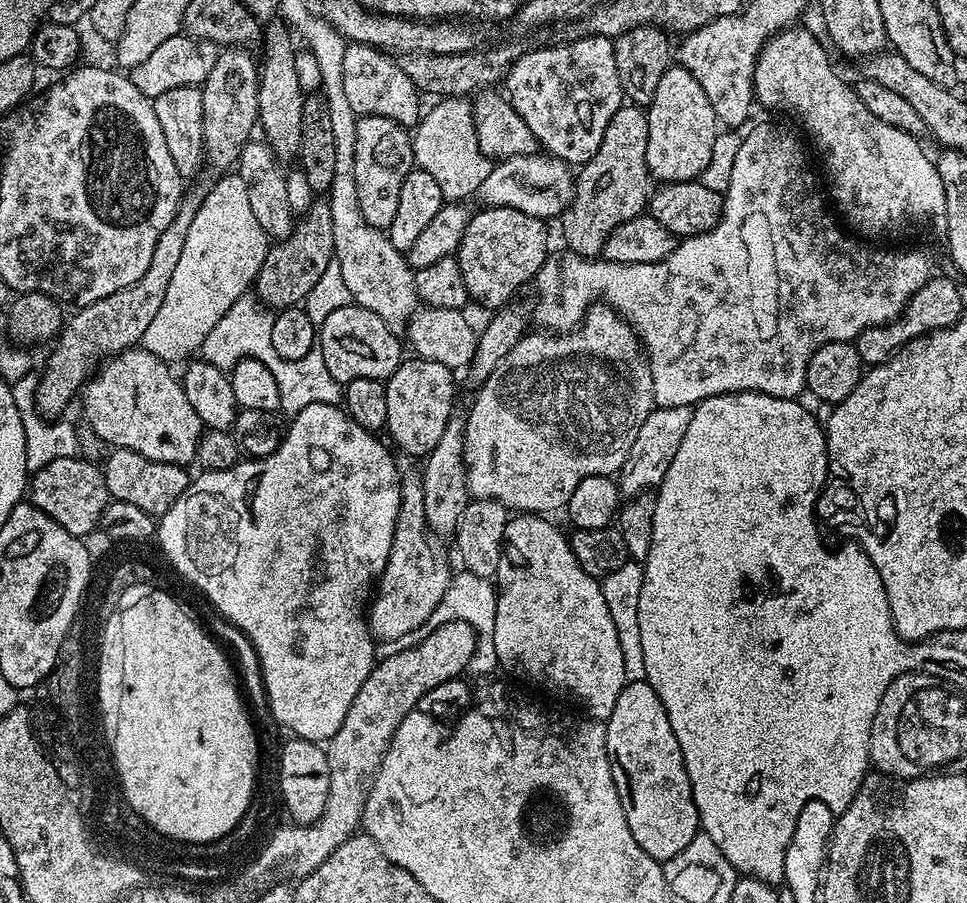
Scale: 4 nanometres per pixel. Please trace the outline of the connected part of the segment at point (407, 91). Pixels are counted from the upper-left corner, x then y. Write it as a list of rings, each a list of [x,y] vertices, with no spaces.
[[[349,43],[345,50],[342,73],[347,101],[350,102],[357,117],[381,116],[405,126],[415,125],[420,119],[421,93],[416,85],[410,82],[410,78],[402,74],[399,63],[387,51],[370,44]]]

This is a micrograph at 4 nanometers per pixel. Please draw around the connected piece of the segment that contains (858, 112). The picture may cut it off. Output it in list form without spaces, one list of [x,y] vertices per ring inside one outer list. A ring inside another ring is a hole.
[[[788,26],[784,28],[779,34],[769,37],[765,41],[763,48],[760,50],[760,56],[756,60],[754,66],[754,78],[752,79],[752,91],[754,93],[754,100],[757,105],[765,104],[768,108],[777,108],[780,112],[796,112],[796,116],[800,120],[804,120],[804,128],[812,135],[812,140],[816,143],[818,151],[824,155],[824,164],[828,167],[828,176],[832,179],[832,196],[836,199],[836,204],[840,207],[840,212],[857,228],[857,233],[868,236],[896,236],[899,232],[916,232],[919,228],[928,228],[931,224],[944,224],[944,215],[946,214],[946,190],[942,186],[942,178],[938,174],[933,157],[927,156],[924,153],[924,148],[919,143],[921,142],[917,137],[912,136],[908,132],[903,132],[896,129],[892,125],[887,125],[881,119],[875,117],[862,104],[862,99],[855,92],[851,83],[844,81],[838,73],[832,69],[832,60],[828,57],[826,49],[820,45],[820,40],[812,32],[807,32],[804,28],[796,28],[798,26]]]

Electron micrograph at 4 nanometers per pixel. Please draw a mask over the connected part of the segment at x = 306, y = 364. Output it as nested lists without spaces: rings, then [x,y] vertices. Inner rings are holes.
[[[245,294],[236,299],[231,304],[230,310],[214,324],[214,329],[210,330],[203,339],[203,344],[198,349],[201,359],[227,372],[246,357],[262,362],[278,384],[280,409],[285,415],[296,415],[306,406],[314,404],[337,405],[342,398],[342,388],[327,369],[320,348],[318,346],[312,348],[305,358],[294,360],[282,358],[274,350],[271,341],[270,330],[273,328],[273,316],[268,320],[252,320],[252,312],[265,312],[266,310],[267,307],[253,295]]]

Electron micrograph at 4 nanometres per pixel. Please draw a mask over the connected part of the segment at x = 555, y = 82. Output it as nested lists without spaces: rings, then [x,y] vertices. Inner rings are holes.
[[[581,36],[578,40],[559,43],[554,45],[553,48],[536,48],[533,52],[532,49],[523,52],[508,70],[506,77],[508,92],[506,91],[506,96],[507,99],[511,100],[516,113],[524,119],[526,126],[530,126],[537,143],[547,155],[554,156],[569,166],[583,166],[590,162],[590,158],[594,158],[594,154],[598,154],[598,146],[602,146],[602,138],[606,134],[606,126],[610,126],[610,118],[614,118],[614,110],[618,110],[622,103],[622,93],[618,82],[618,66],[614,66],[614,43],[607,36]]]

